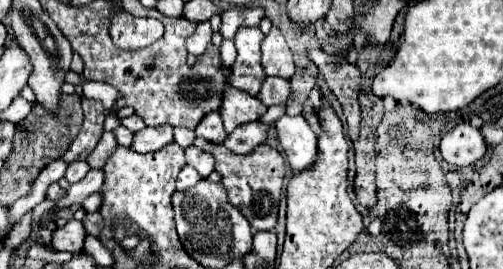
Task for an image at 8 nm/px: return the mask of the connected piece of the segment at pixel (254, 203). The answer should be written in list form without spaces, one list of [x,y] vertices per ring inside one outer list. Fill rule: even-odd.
[[[203,144],[203,150],[211,152],[217,160],[215,170],[223,176],[223,186],[227,190],[229,202],[247,218],[251,228],[255,232],[259,230],[273,230],[277,224],[277,208],[279,208],[279,198],[281,198],[281,188],[283,188],[283,178],[285,178],[285,160],[281,152],[267,144],[259,144],[255,150],[249,154],[235,154],[227,150],[225,146],[217,144]]]

